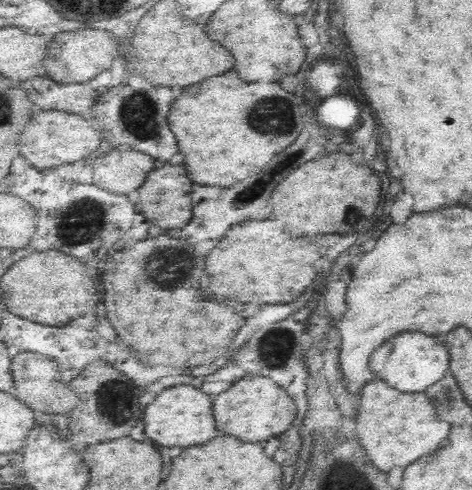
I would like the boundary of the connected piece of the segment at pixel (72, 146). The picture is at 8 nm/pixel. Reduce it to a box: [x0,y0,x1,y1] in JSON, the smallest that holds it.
[18,110,101,170]

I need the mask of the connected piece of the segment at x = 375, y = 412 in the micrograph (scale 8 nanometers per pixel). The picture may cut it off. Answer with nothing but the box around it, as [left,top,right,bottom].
[356,379,450,472]

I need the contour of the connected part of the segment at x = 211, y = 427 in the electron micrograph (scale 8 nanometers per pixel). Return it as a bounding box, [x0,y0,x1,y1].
[144,386,216,446]

